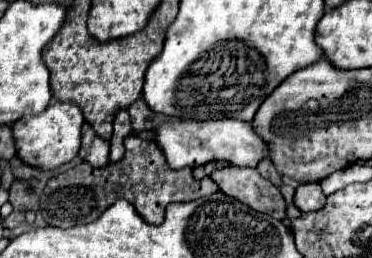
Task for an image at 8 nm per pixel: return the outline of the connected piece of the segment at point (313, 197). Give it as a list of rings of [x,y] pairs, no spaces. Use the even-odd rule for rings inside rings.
[[[301,184],[299,190],[295,190],[293,202],[301,212],[313,212],[323,208],[325,194],[319,184]]]

